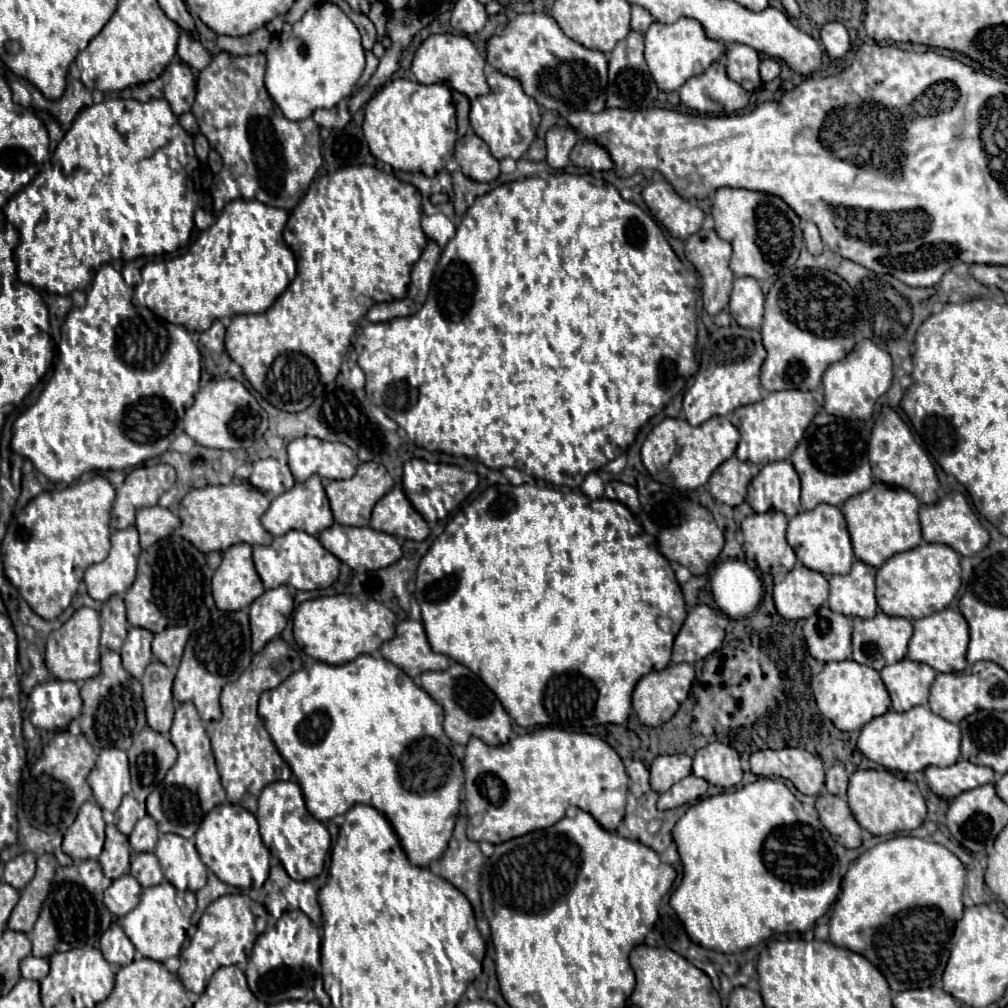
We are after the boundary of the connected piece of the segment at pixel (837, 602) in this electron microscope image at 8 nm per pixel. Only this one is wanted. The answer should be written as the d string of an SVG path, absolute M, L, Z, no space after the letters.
M860 560L852 564L850 574L832 576L830 598L828 598L830 610L844 616L872 618L878 608L874 598L874 576L876 576L876 568Z

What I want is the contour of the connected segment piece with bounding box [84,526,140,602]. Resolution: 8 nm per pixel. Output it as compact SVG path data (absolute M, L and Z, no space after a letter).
M134 526L116 530L110 536L110 542L112 548L108 558L90 566L84 574L88 594L100 602L106 602L114 594L124 594L128 586L132 586L140 556L138 530Z

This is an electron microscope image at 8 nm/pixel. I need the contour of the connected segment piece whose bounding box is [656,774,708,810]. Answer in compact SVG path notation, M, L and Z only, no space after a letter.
M686 776L680 782L676 782L670 790L666 790L664 794L660 794L658 798L658 810L670 810L688 802L696 802L698 798L702 798L708 792L708 782L696 776Z

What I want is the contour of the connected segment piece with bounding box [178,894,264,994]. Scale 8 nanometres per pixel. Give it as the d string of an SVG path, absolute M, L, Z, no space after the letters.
M228 894L218 900L214 900L206 912L200 918L196 934L190 940L188 948L180 954L180 970L178 976L186 990L192 990L194 994L202 994L206 988L208 978L222 966L232 966L247 963L248 954L252 952L252 946L258 938L258 934L264 930L262 924L258 924L256 908L260 904L242 896L242 894Z

